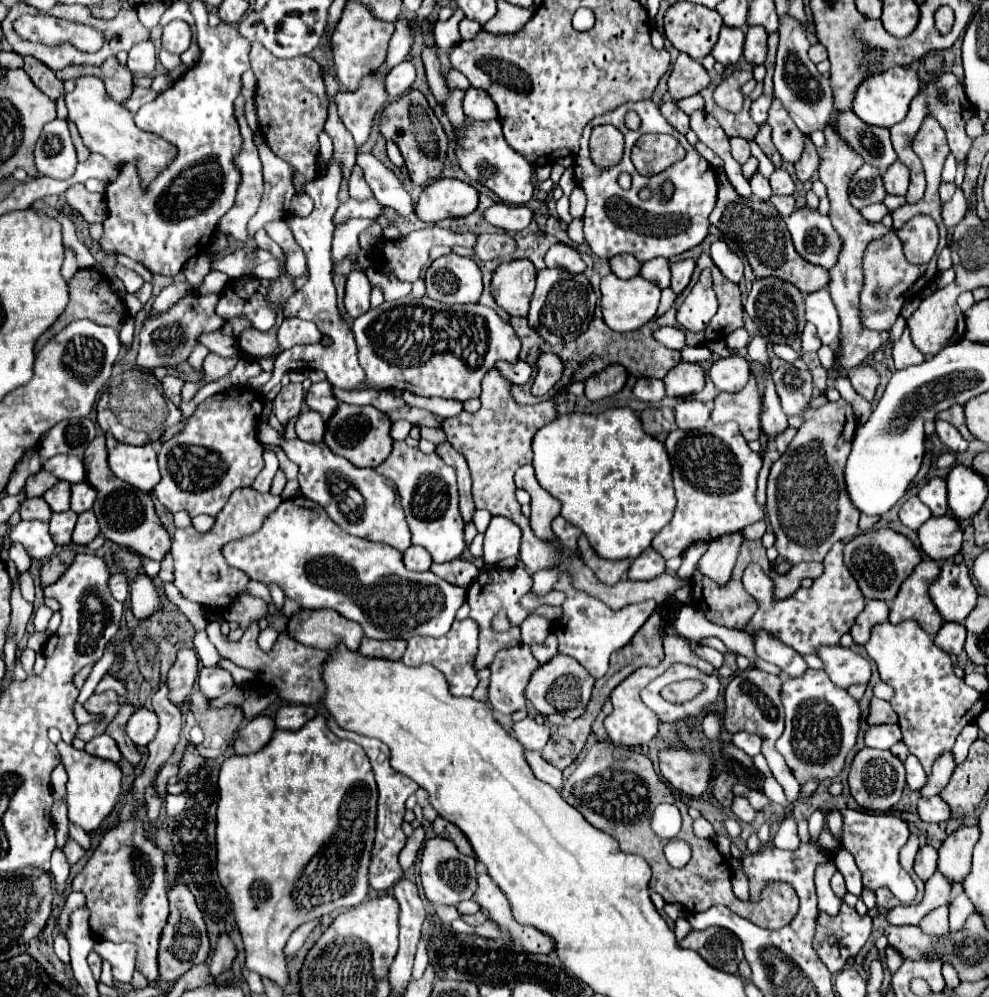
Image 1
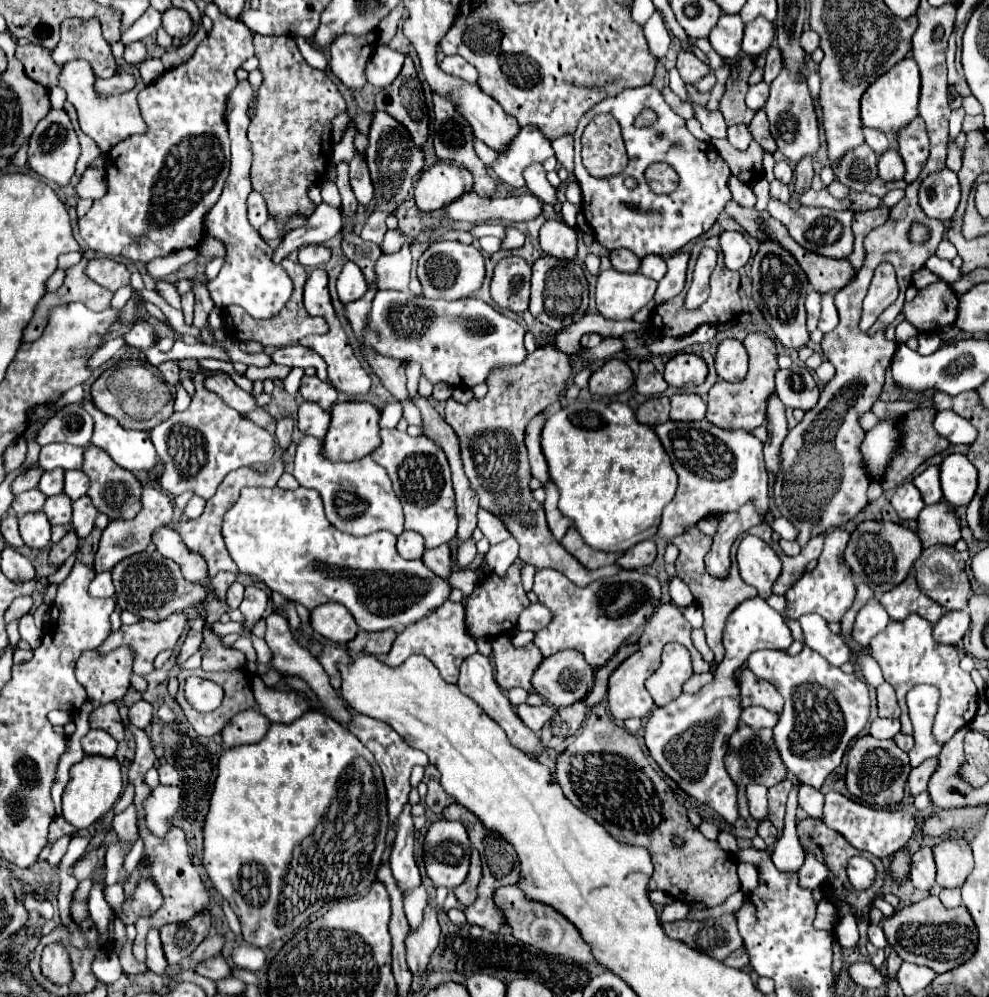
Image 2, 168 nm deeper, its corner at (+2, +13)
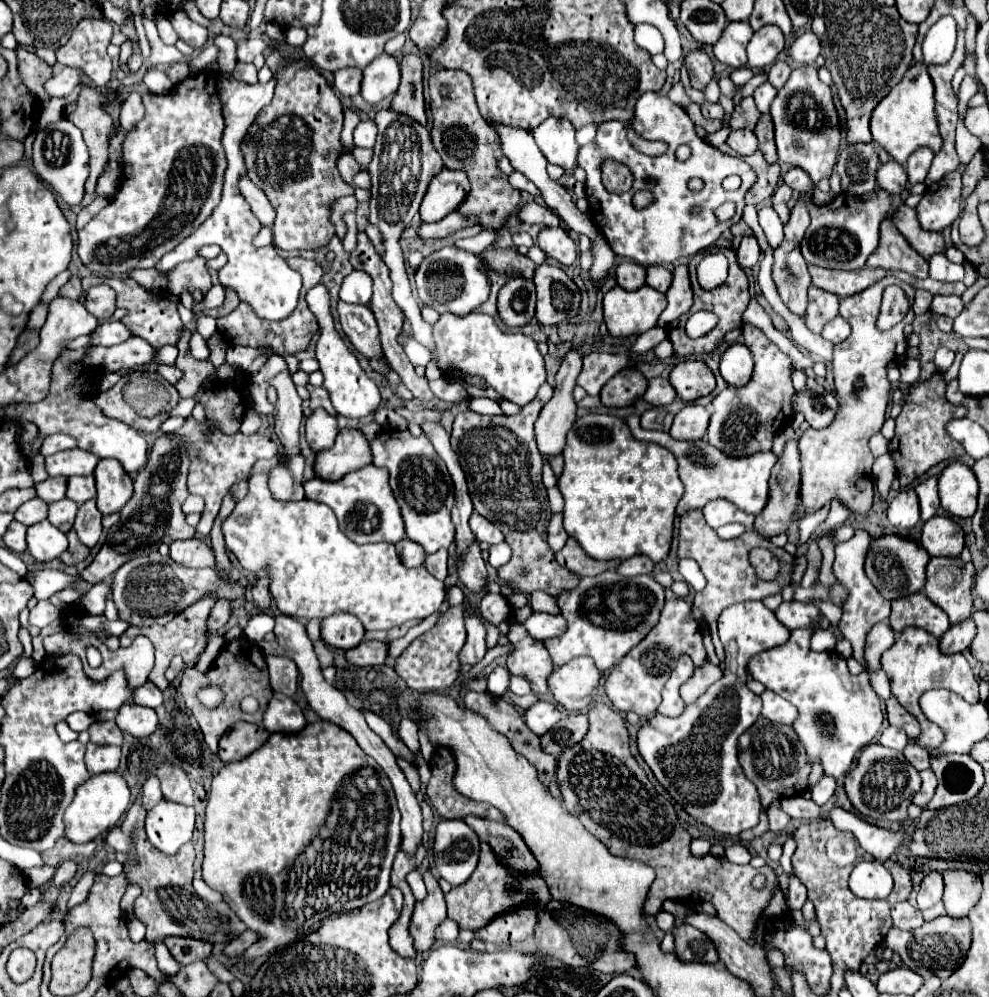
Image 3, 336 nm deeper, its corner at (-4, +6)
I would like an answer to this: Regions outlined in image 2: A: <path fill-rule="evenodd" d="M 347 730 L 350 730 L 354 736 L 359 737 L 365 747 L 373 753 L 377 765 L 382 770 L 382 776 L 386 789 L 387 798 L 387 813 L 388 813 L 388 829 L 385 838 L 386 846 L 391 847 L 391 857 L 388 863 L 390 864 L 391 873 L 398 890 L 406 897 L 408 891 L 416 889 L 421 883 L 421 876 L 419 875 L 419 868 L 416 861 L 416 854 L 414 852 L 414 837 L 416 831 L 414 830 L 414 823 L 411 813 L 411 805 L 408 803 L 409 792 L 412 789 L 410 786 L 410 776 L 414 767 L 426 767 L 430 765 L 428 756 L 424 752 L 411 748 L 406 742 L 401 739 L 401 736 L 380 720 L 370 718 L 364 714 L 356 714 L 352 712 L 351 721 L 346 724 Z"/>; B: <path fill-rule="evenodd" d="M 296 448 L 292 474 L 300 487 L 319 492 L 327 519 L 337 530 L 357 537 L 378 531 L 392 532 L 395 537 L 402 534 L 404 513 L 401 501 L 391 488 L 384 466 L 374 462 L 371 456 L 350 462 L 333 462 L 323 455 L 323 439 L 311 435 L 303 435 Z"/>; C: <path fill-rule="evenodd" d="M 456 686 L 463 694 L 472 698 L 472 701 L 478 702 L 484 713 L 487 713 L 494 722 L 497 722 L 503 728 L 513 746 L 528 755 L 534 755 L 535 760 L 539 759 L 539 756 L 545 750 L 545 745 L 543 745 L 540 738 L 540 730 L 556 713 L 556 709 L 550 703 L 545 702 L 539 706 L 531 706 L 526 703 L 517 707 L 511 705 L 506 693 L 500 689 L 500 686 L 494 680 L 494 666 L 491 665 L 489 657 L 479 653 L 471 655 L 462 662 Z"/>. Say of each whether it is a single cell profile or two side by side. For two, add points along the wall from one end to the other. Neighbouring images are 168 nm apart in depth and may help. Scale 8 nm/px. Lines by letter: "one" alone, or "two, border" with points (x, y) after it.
A: two, border (407, 802), (394, 822), (395, 837), (391, 846)
B: one
C: two, border (515, 707), (517, 715), (531, 729), (539, 733)

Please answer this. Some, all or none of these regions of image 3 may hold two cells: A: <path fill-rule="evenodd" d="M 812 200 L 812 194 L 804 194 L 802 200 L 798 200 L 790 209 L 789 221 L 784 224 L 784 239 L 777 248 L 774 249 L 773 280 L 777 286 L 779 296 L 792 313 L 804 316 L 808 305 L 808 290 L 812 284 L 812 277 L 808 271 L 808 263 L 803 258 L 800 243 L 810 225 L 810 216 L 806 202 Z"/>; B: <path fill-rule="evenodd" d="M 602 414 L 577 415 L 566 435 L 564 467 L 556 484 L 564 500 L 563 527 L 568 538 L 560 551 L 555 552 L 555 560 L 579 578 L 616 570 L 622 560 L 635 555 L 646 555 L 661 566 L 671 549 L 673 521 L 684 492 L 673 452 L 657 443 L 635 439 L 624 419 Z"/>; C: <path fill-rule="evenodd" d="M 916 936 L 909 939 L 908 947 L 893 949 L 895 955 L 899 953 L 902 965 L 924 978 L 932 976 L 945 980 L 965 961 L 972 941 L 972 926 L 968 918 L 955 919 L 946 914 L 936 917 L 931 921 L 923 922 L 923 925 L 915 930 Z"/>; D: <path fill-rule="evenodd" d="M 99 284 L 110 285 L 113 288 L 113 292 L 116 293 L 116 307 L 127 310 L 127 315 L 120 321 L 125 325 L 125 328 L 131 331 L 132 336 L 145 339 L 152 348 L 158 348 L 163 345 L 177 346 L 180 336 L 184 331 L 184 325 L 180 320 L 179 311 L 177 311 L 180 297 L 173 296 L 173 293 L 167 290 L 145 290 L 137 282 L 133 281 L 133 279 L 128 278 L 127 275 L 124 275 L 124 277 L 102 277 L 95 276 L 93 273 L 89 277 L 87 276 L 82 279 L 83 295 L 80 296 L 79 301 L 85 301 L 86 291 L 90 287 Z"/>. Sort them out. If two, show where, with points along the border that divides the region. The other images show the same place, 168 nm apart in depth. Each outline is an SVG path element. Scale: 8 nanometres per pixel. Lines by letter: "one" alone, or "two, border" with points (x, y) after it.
A: one
B: two, border (568, 536), (570, 535), (590, 556), (598, 560), (616, 558), (620, 561)
C: one
D: one

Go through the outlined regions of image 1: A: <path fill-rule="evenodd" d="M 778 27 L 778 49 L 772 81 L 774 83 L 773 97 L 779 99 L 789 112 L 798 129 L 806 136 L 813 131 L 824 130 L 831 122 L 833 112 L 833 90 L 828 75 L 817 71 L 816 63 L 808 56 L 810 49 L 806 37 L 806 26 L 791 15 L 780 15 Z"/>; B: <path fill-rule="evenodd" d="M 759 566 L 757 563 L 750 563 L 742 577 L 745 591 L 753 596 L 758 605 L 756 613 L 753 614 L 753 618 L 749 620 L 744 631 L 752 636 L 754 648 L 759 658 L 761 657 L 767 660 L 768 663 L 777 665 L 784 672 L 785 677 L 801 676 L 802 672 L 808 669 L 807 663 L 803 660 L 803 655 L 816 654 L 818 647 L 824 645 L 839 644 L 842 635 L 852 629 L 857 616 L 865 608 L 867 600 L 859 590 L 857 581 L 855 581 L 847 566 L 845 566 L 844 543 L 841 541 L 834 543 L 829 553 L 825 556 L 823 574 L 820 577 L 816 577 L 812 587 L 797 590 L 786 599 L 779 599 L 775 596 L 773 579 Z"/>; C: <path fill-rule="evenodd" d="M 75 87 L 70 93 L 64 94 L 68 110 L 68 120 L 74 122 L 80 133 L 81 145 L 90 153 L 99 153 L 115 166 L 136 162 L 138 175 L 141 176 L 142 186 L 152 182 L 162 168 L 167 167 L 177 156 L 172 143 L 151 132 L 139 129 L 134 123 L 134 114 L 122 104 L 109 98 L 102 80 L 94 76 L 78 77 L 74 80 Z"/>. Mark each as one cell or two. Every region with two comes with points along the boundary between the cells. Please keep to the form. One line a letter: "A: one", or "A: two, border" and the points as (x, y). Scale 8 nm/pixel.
A: one
B: two, border (751, 635), (758, 627), (763, 627), (789, 644), (802, 656)
C: one

